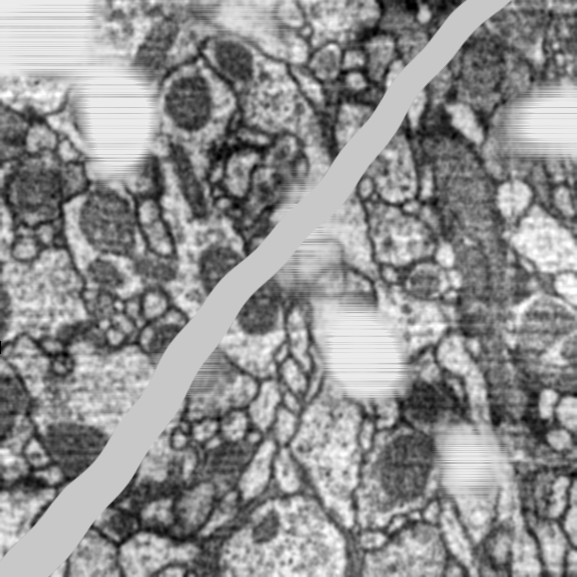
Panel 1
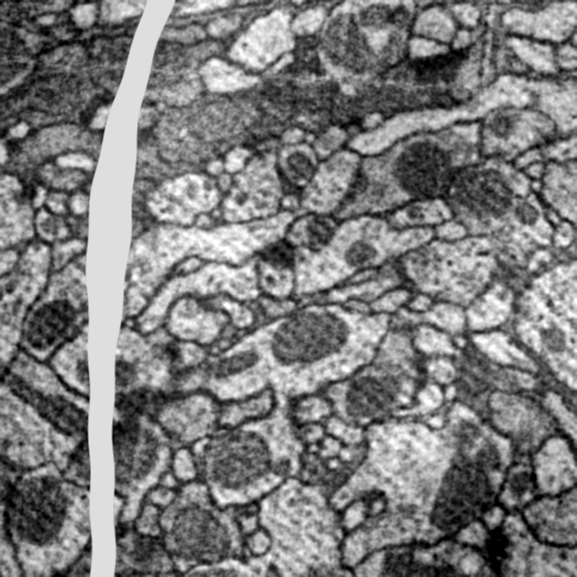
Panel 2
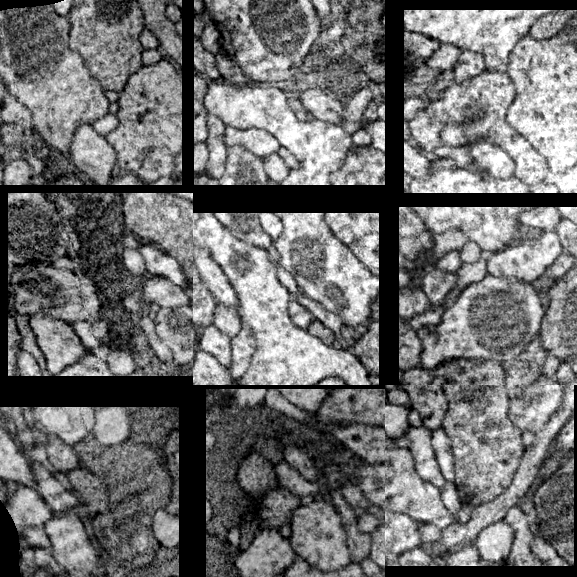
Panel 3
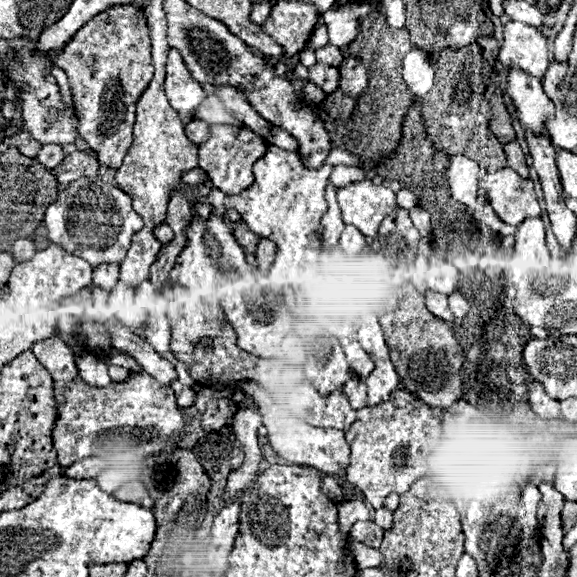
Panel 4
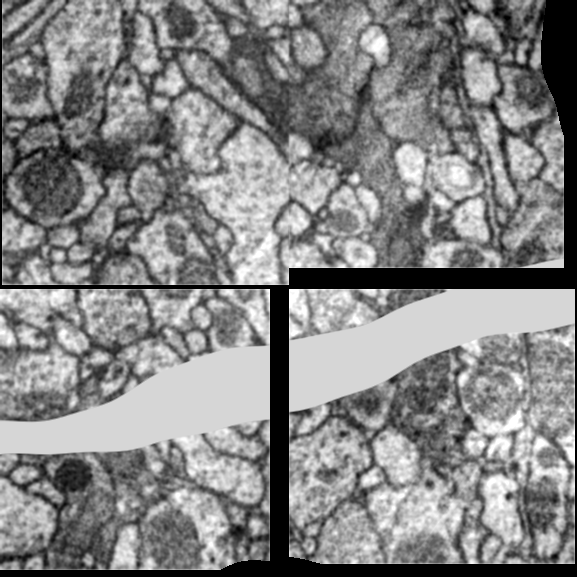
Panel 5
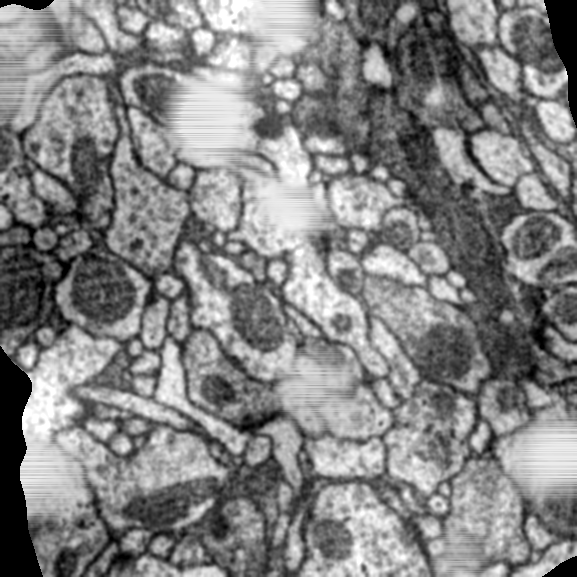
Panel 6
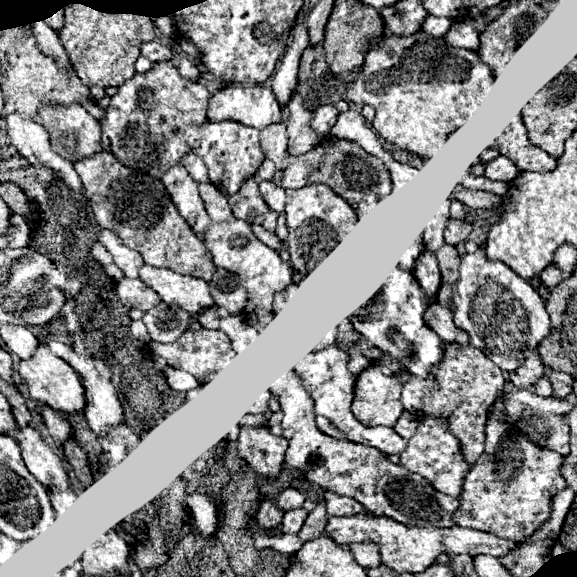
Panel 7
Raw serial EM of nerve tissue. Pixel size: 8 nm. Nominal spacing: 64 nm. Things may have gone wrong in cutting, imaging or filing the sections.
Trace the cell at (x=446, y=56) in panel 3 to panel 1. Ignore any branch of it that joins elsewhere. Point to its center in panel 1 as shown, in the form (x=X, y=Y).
(x=52, y=476)

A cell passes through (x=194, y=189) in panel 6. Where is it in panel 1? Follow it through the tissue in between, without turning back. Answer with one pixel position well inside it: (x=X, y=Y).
(x=240, y=165)

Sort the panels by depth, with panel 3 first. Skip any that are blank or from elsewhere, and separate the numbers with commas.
3, 5, 4, 6, 7, 2, 1

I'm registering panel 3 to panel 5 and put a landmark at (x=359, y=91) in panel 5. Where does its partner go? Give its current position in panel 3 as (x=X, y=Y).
(x=172, y=480)

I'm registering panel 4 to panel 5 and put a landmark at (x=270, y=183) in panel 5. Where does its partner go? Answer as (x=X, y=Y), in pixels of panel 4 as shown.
(x=305, y=194)

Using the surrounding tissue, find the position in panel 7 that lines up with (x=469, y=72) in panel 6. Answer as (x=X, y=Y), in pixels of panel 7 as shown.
(x=86, y=474)

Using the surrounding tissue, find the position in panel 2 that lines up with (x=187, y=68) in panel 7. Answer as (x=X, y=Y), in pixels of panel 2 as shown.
(x=545, y=260)

